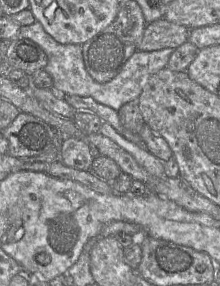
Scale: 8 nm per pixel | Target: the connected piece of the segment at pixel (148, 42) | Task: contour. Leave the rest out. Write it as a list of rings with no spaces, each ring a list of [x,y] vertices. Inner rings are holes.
[[[164,17],[146,24],[137,50],[156,51],[175,49],[188,41],[190,29],[166,20]]]

